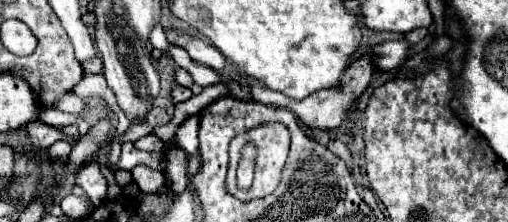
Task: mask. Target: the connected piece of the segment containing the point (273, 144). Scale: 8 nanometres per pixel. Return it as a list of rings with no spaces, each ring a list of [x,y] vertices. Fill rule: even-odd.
[[[270,122],[270,124],[260,124],[258,128],[250,128],[238,136],[234,136],[234,140],[230,142],[230,168],[228,168],[228,178],[226,178],[226,186],[228,186],[228,192],[232,192],[236,198],[240,200],[254,200],[254,198],[260,198],[260,196],[266,196],[274,190],[274,186],[278,184],[278,178],[280,178],[280,172],[282,172],[282,166],[286,162],[286,156],[288,156],[288,148],[290,148],[290,132],[284,124],[278,124],[278,122]],[[246,142],[254,142],[256,148],[258,148],[258,158],[256,158],[256,172],[254,172],[254,182],[248,190],[242,190],[238,188],[238,182],[236,182],[236,166],[238,166],[238,150],[246,144]]]

